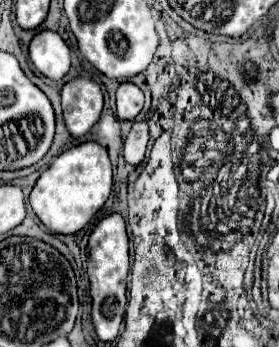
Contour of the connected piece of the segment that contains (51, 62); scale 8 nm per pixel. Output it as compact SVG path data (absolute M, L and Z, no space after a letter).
M41 30L29 44L33 66L51 80L61 80L69 72L71 56L65 40L53 30Z

